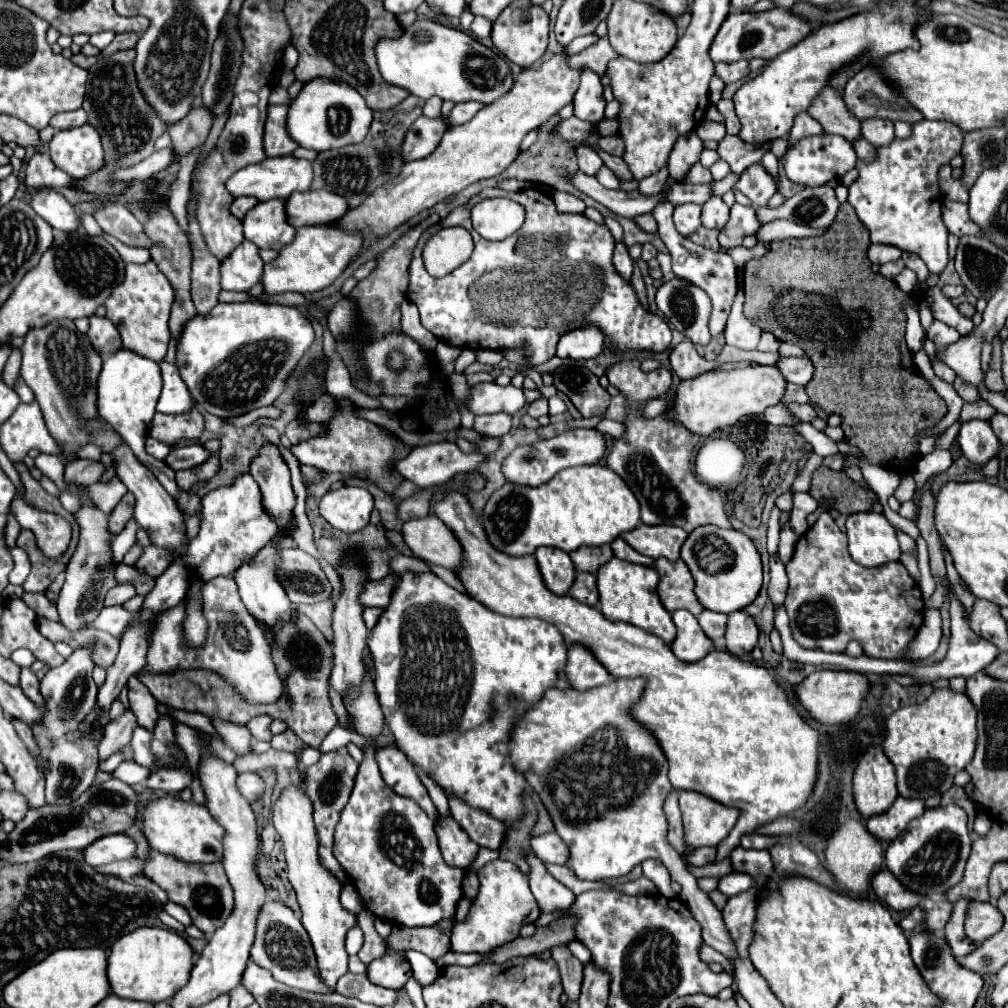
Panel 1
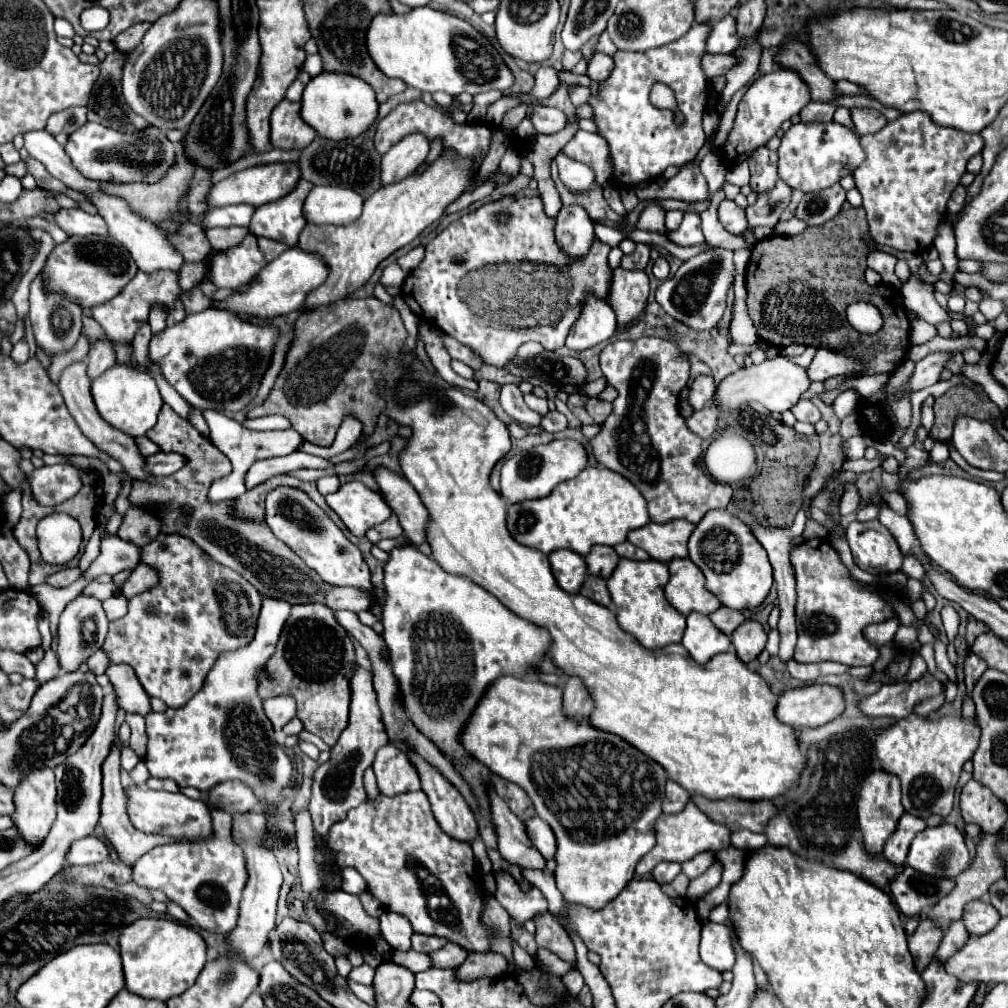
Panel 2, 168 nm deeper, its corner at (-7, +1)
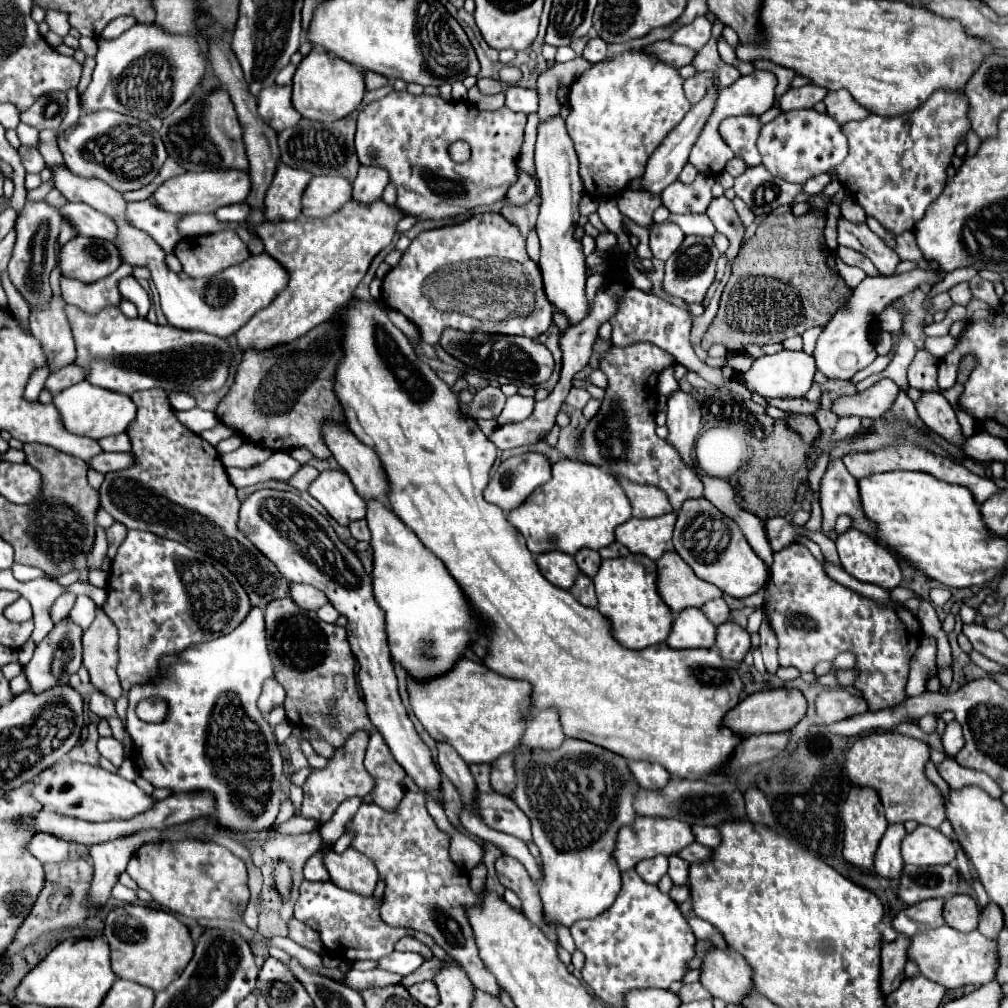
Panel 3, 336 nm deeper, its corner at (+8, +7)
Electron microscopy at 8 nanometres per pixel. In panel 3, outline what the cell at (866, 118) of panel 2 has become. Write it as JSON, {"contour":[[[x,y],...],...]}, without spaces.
{"contour":[[[830,91],[824,99],[828,115],[838,121],[838,125],[846,125],[848,121],[866,119],[870,113],[856,103],[856,99],[848,91]]]}

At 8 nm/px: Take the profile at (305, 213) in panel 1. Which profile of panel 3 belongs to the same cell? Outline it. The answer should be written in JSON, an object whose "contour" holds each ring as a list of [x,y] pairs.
{"contour":[[[314,177],[302,193],[306,217],[328,217],[352,199],[352,185],[340,177]]]}

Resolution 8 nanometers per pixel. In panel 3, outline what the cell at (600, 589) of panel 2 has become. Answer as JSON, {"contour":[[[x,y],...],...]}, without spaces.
{"contour":[[[578,573],[574,585],[570,587],[570,593],[586,607],[596,607],[596,593],[594,593],[594,583],[590,577],[584,573]]]}

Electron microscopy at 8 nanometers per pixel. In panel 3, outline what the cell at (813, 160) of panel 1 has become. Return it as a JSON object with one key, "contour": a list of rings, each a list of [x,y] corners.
{"contour":[[[800,109],[780,113],[774,121],[766,123],[760,131],[758,151],[762,155],[762,165],[772,175],[788,183],[804,185],[808,179],[840,165],[848,155],[848,141],[842,127],[830,115],[818,113],[816,109]]]}

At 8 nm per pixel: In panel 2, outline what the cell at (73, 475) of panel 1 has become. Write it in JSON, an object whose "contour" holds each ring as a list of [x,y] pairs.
{"contour":[[[51,465],[27,473],[33,499],[43,507],[55,507],[81,489],[79,471],[73,465]]]}

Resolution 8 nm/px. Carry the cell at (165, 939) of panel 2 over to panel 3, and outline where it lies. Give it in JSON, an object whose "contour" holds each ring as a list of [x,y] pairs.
{"contour":[[[130,903],[120,905],[108,913],[104,937],[110,945],[112,971],[116,977],[150,987],[152,991],[162,991],[178,979],[194,955],[194,941],[188,927],[174,913],[162,909]]]}

